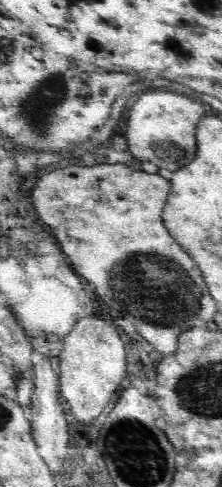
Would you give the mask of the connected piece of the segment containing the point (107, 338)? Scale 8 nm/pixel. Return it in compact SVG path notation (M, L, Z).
M80 317L73 325L72 331L66 335L62 353L59 355L59 376L61 397L71 408L73 416L80 423L90 423L90 419L98 417L108 404L126 375L128 353L124 342L112 325L94 317Z

